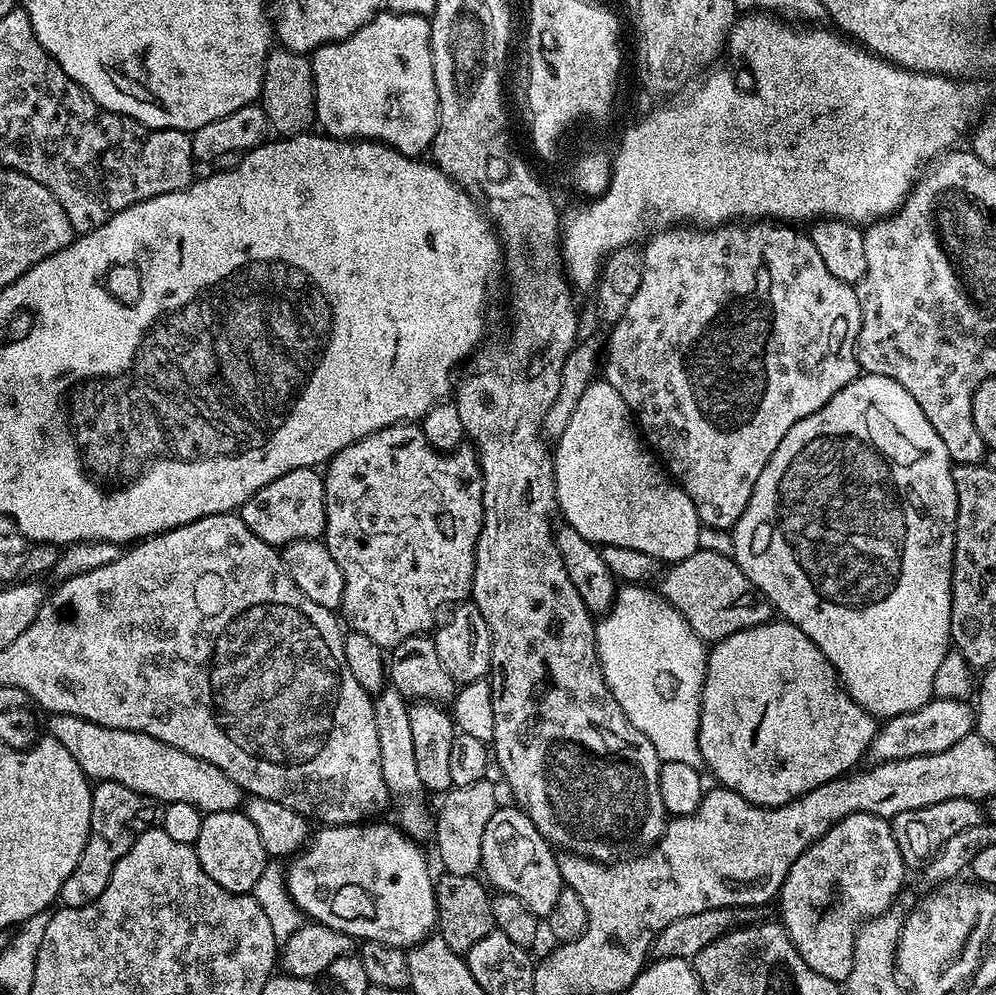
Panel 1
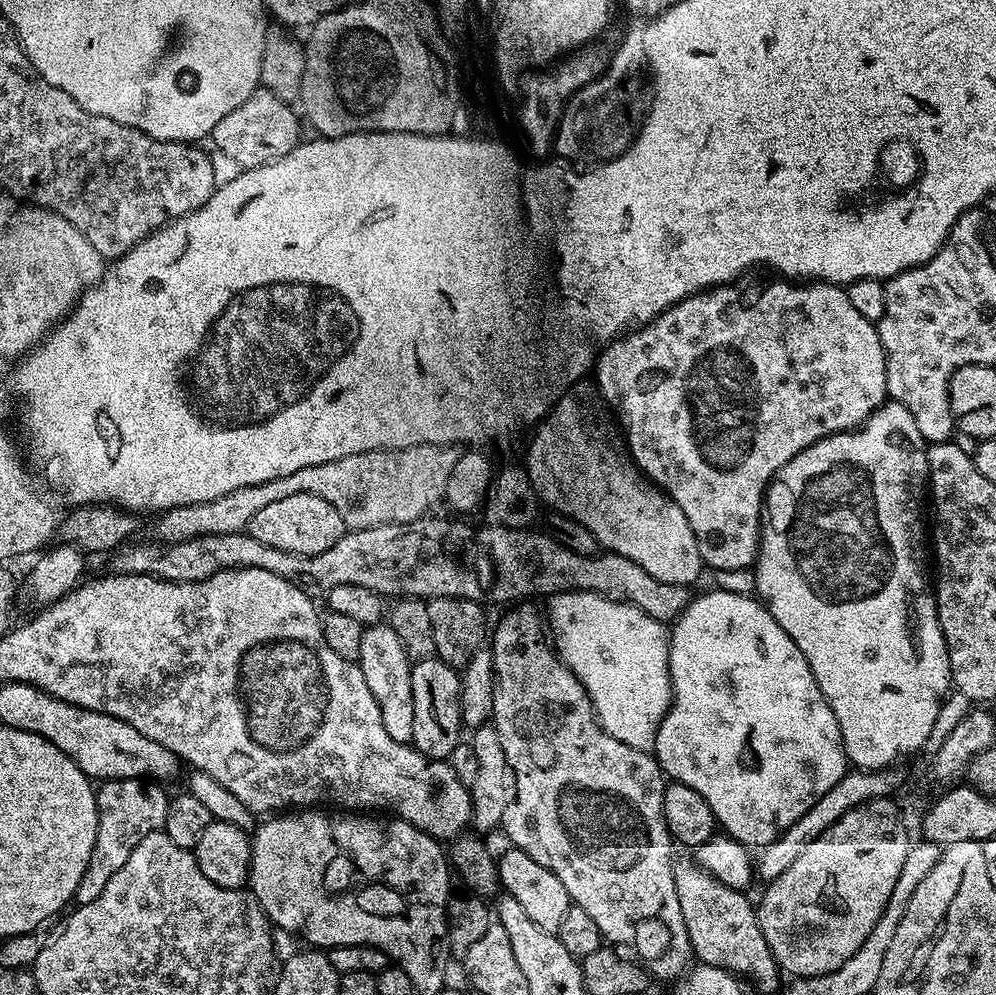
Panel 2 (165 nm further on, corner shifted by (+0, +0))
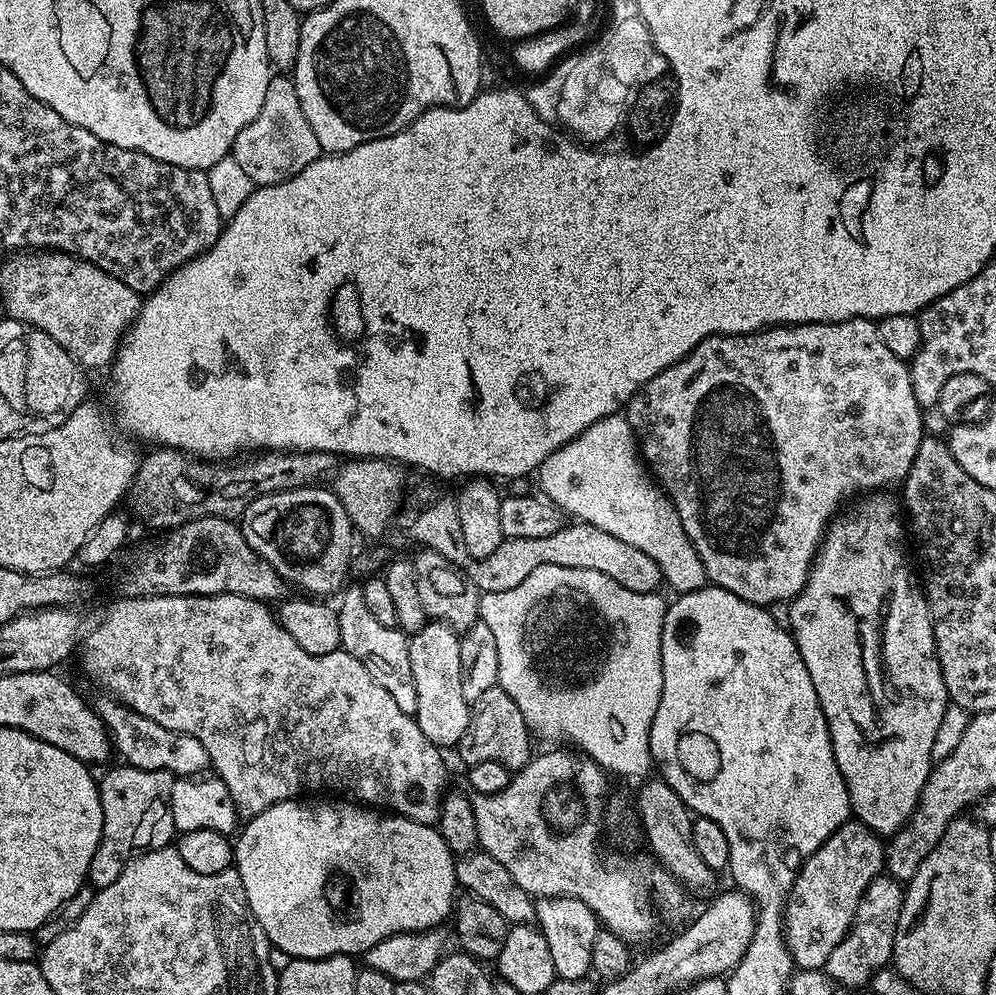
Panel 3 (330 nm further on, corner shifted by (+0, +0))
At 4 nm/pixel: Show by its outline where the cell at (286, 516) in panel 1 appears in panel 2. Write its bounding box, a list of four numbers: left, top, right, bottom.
[247,493,346,556]

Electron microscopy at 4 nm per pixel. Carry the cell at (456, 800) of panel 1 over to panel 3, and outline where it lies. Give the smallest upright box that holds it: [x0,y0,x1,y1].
[459,686,534,770]

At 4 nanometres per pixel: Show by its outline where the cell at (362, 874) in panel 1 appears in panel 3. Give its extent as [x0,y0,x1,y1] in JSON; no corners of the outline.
[234,798,458,960]

